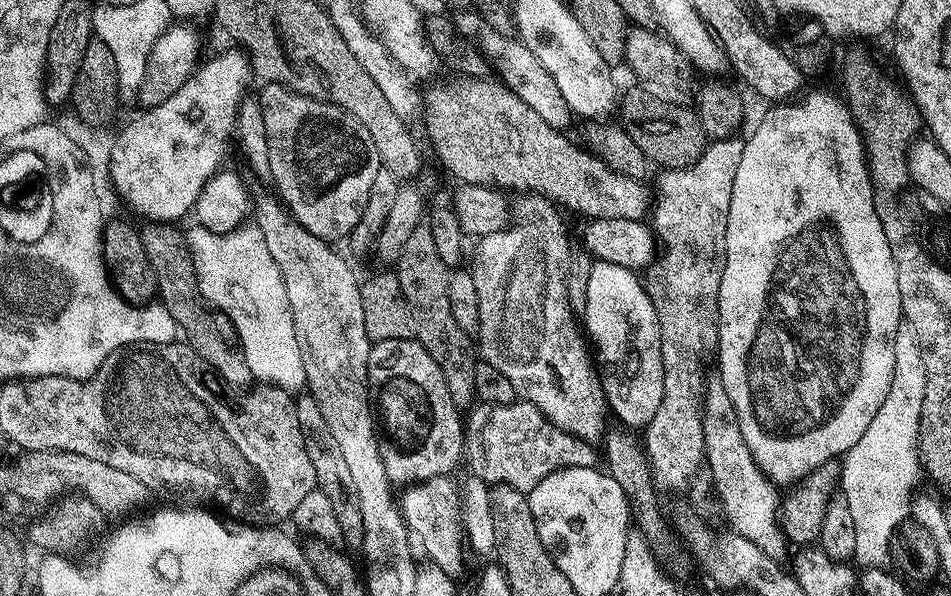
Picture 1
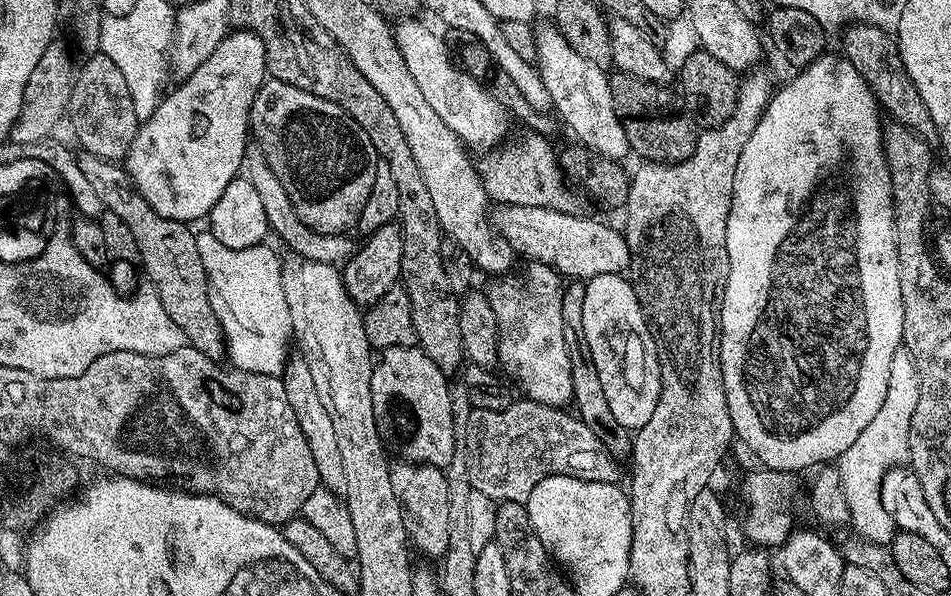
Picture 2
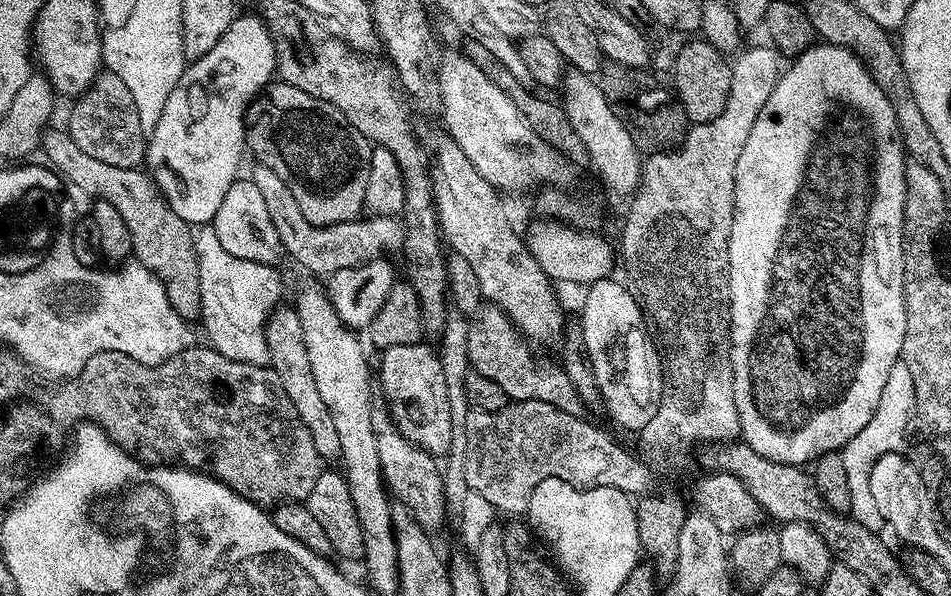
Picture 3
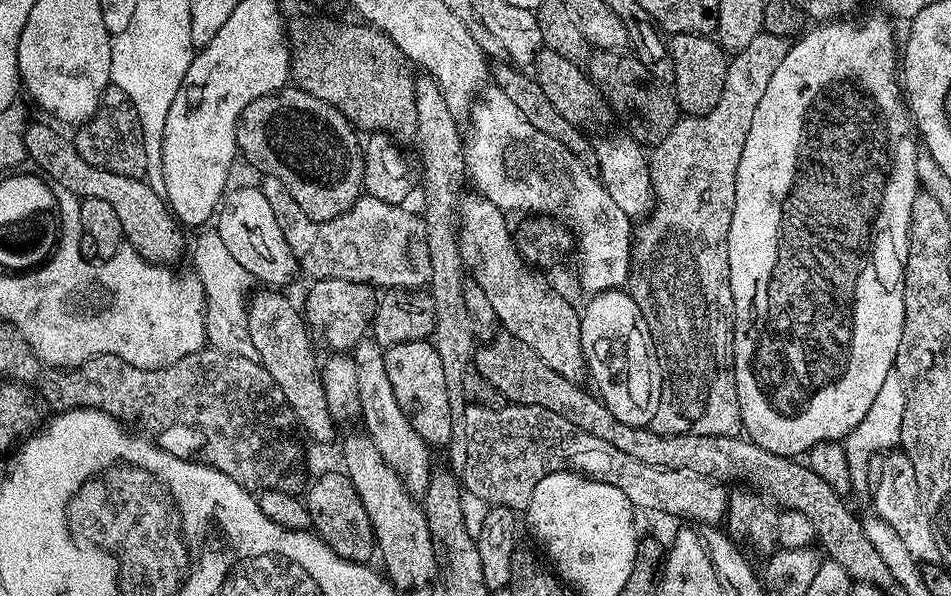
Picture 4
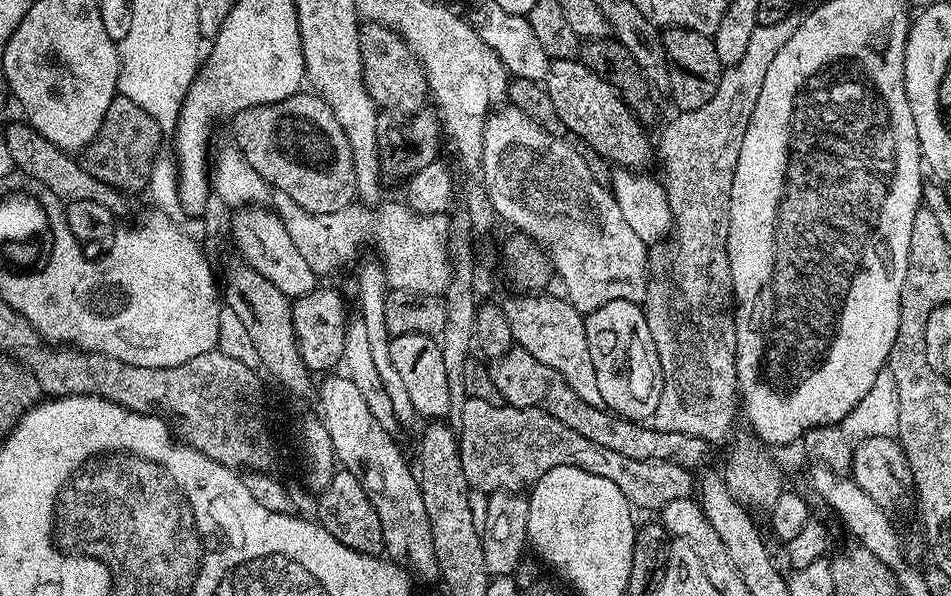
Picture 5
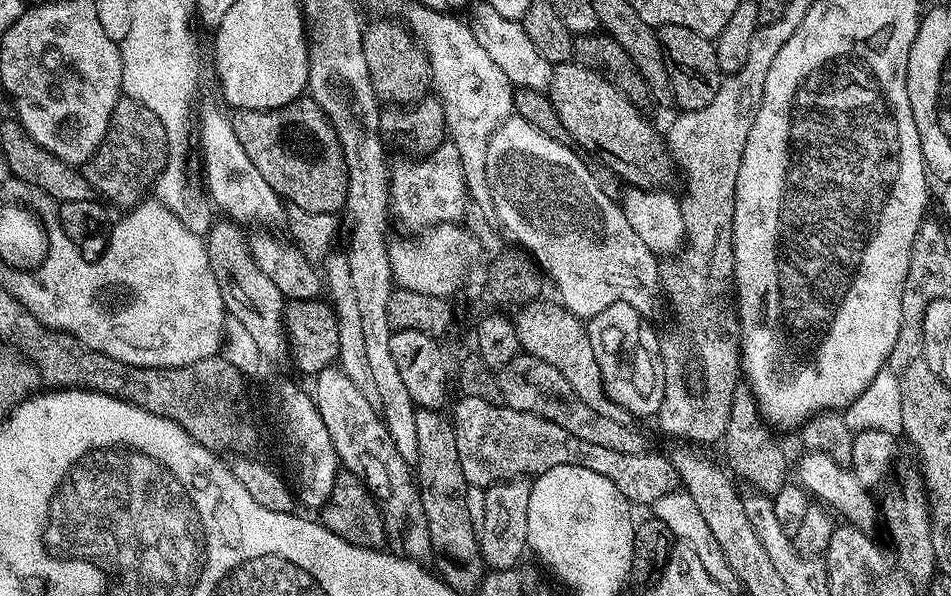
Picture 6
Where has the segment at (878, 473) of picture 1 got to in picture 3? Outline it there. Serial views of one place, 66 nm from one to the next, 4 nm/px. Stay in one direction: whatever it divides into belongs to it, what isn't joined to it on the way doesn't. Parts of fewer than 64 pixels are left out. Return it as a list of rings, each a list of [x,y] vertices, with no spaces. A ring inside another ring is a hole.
[[[898,362],[894,366],[890,366],[890,375],[886,377],[886,386],[882,389],[882,398],[878,398],[878,410],[874,410],[870,422],[866,422],[866,426],[862,426],[862,430],[858,434],[854,434],[854,438],[850,438],[850,442],[846,442],[846,446],[840,452],[842,463],[846,465],[846,483],[850,485],[850,515],[862,526],[873,530],[880,530],[880,528],[885,527],[882,514],[874,502],[874,494],[870,494],[870,470],[874,466],[874,462],[878,462],[878,458],[882,458],[882,454],[898,452],[905,447],[906,437],[909,435],[912,423],[913,410],[914,380],[904,363]]]

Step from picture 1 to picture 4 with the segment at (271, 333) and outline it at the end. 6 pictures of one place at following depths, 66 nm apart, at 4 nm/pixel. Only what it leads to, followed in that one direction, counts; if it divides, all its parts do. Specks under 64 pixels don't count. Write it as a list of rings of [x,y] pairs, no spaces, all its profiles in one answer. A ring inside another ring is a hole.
[[[204,231],[208,232],[202,233],[197,238],[193,248],[191,245],[190,256],[192,252],[191,267],[204,287],[207,343],[220,352],[229,352],[231,356],[255,357],[254,342],[250,342],[247,305],[254,288],[252,275],[246,270],[246,266],[238,266],[238,262],[234,262],[230,250],[226,250],[226,245],[216,231]]]

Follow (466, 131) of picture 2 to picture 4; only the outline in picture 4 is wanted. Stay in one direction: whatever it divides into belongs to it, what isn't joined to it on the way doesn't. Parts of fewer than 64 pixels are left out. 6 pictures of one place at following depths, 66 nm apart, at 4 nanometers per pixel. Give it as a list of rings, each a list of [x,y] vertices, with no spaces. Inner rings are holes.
[[[492,86],[487,92],[488,100],[481,99],[472,105],[472,145],[470,142],[464,149],[467,175],[471,183],[476,183],[475,191],[505,214],[530,212],[561,220],[576,235],[576,252],[580,255],[580,284],[588,294],[623,289],[628,283],[628,272],[632,269],[633,217],[618,210],[618,205],[610,199],[610,194],[606,194],[599,179],[593,172],[586,170],[586,166],[582,166],[582,162],[578,162],[576,155],[566,150],[562,142],[554,142],[554,138],[542,134],[542,130],[530,126],[522,110],[518,110],[518,106],[506,98],[501,88]]]

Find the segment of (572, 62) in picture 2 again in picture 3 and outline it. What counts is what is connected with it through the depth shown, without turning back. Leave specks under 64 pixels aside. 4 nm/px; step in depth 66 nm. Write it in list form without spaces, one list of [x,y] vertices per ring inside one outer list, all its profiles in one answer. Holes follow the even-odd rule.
[[[569,71],[562,81],[562,107],[570,118],[574,130],[578,130],[578,138],[586,145],[591,167],[596,167],[600,180],[609,193],[617,192],[624,198],[631,197],[640,184],[640,165],[642,153],[634,146],[634,138],[630,138],[630,130],[612,112],[606,102],[604,92],[599,83],[587,72]]]

